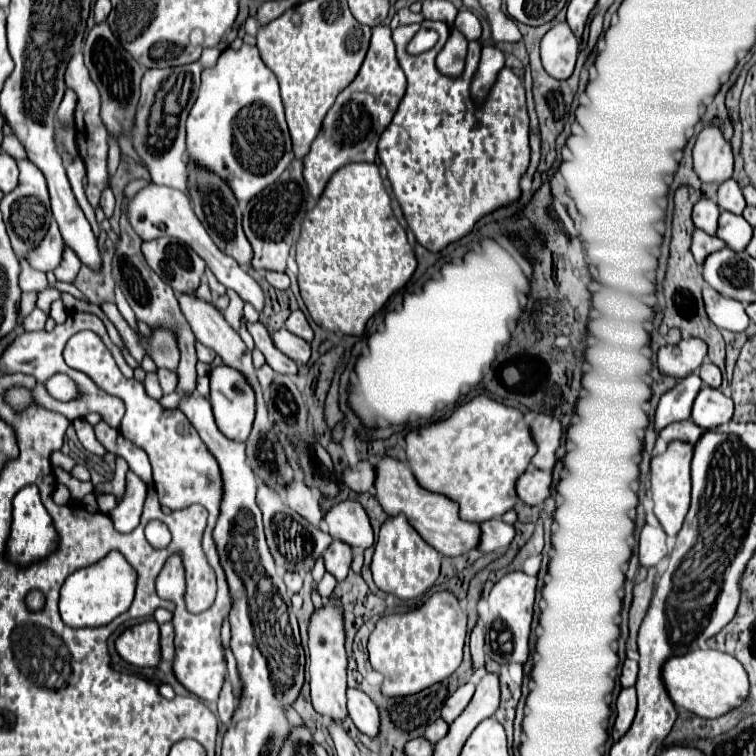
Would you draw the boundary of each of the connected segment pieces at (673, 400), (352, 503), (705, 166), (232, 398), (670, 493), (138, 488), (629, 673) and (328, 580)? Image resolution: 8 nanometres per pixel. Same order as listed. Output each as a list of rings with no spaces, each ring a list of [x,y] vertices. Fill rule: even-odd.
[[[689,374],[687,378],[681,378],[671,390],[667,390],[661,396],[657,412],[655,412],[657,432],[671,422],[691,418],[691,406],[693,406],[697,392],[701,390],[701,386],[703,386],[701,378],[697,374]]]
[[[343,500],[325,514],[327,532],[335,540],[343,540],[353,548],[369,548],[373,544],[373,528],[365,508],[357,500]]]
[[[707,126],[697,136],[693,148],[693,170],[701,182],[721,184],[733,174],[733,154],[723,132],[715,126]]]
[[[215,366],[209,372],[211,378],[211,394],[209,394],[209,402],[213,406],[213,414],[215,414],[215,422],[219,426],[219,430],[237,442],[245,442],[249,432],[251,432],[251,424],[255,418],[255,392],[251,390],[249,382],[243,378],[243,374],[239,374],[235,368],[231,366]]]
[[[669,442],[663,454],[653,456],[651,460],[651,496],[655,502],[655,516],[661,522],[667,536],[675,536],[685,520],[691,500],[691,458],[693,446],[687,442]]]
[[[129,470],[125,498],[109,512],[109,518],[113,520],[113,526],[117,532],[129,533],[133,528],[137,528],[141,508],[145,502],[145,494],[147,494],[145,482]]]
[[[625,660],[623,664],[623,672],[621,672],[621,686],[633,686],[637,682],[637,674],[639,674],[639,666],[635,660]]]
[[[325,574],[323,580],[317,584],[317,590],[319,590],[319,594],[321,594],[323,598],[327,598],[327,596],[333,594],[333,590],[335,590],[337,584],[339,584],[339,582],[335,582],[335,578],[331,578],[331,574]]]

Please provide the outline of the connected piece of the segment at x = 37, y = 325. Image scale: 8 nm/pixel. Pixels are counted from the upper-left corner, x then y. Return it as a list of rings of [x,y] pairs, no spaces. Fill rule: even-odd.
[[[35,308],[25,320],[23,320],[23,328],[27,332],[33,332],[33,330],[43,330],[45,326],[45,320],[47,320],[47,312],[43,312],[41,308]]]

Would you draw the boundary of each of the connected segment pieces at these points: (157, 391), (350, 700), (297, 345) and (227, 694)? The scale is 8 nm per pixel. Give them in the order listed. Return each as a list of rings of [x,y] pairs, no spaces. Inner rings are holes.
[[[147,372],[147,378],[145,378],[143,384],[145,384],[145,390],[147,390],[147,394],[149,394],[151,398],[159,400],[159,398],[163,396],[163,390],[161,390],[159,378],[157,378],[157,372]]]
[[[347,690],[347,710],[359,732],[367,734],[369,738],[379,736],[379,710],[373,700],[363,694],[361,690]]]
[[[281,328],[281,330],[277,330],[277,332],[273,334],[273,342],[275,342],[275,346],[277,346],[283,354],[287,354],[291,360],[295,360],[297,366],[307,364],[309,358],[311,358],[311,344],[305,342],[303,338],[299,338],[299,336],[291,334],[291,332],[285,330],[285,328]]]
[[[225,682],[217,704],[219,704],[219,720],[221,720],[225,726],[229,726],[229,722],[231,722],[231,718],[233,718],[233,712],[235,712],[235,698],[233,698],[231,684],[229,684],[229,682]]]

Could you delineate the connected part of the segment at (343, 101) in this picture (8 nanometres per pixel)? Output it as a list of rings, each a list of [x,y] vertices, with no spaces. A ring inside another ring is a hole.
[[[375,26],[371,46],[357,78],[337,96],[333,108],[323,120],[323,128],[315,138],[311,152],[303,158],[305,182],[311,196],[319,198],[329,178],[345,164],[375,162],[377,140],[389,126],[401,98],[405,94],[405,74],[397,62],[389,26]]]

